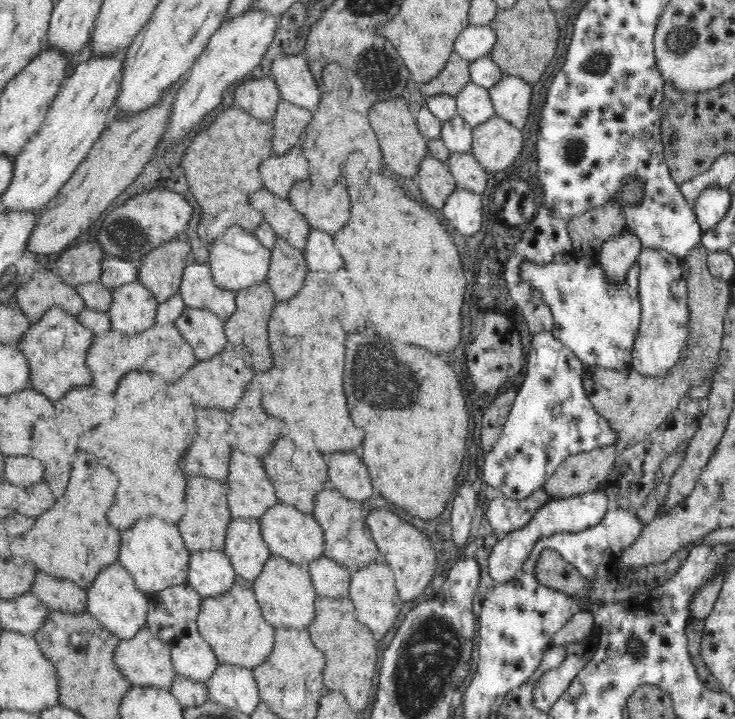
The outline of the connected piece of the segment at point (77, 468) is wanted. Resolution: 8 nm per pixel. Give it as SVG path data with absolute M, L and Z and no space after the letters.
M78 452L65 494L44 514L34 518L34 528L24 536L30 544L28 550L32 550L32 562L40 571L58 579L74 581L85 589L102 567L119 561L120 534L116 534L116 530L106 518L108 508L114 502L116 486L118 480L108 468L104 484L104 466L100 466L96 456L88 452Z

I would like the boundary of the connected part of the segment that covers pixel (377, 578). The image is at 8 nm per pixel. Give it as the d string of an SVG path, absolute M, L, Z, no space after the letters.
M377 560L351 573L348 597L354 605L358 622L366 625L377 641L382 640L388 634L388 630L394 626L404 603L398 596L392 569L382 560Z

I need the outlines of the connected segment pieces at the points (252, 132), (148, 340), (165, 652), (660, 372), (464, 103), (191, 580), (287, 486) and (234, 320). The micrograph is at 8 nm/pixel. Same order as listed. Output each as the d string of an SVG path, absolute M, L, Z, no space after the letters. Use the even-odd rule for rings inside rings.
M234 105L227 110L217 111L216 119L210 126L198 132L190 142L182 160L182 168L186 172L190 190L203 211L196 228L202 242L211 244L232 226L240 226L242 230L255 234L256 228L264 221L258 210L248 202L248 194L252 190L260 190L262 186L258 168L274 154L272 136L273 122L254 118L248 111ZM246 184L258 184L258 188L250 188ZM204 206L208 208L208 214L204 214Z
M158 321L154 326L149 326L148 330L136 334L122 333L114 329L103 333L93 332L92 342L89 343L85 357L86 366L94 376L94 386L108 392L116 390L120 374L128 374L128 370L156 370L156 374L164 374L164 378L174 380L198 361L192 347L177 332L174 325L162 326Z
M147 626L138 630L130 639L120 639L113 651L113 661L133 686L152 686L170 691L176 672L171 663L169 646Z
M643 247L636 262L639 266L639 299L641 302L641 321L639 331L632 349L632 364L636 372L642 376L664 376L682 356L682 350L686 350L686 340L690 332L690 309L688 309L688 291L686 291L686 273L683 271L682 259L670 254L666 250Z
M471 81L455 96L455 101L457 114L471 127L476 127L495 115L488 89Z
M193 551L189 556L186 584L201 598L221 594L234 584L235 572L224 551Z
M280 438L276 448L262 460L276 497L282 504L293 506L304 514L313 514L313 500L329 485L328 468L318 450L302 450L290 438Z
M266 281L253 284L236 292L236 310L224 320L224 332L227 341L244 342L244 346L248 346L248 350L252 350L252 354L260 354L260 366L264 366L264 370L270 368L270 360L272 360L272 354L268 350L268 346L270 346L270 342L268 342L268 320L272 316L272 310L274 310L277 301Z

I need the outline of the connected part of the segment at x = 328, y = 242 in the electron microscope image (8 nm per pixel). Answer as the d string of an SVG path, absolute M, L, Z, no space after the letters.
M313 227L308 235L303 251L308 270L338 270L340 262L344 260L334 246L333 237L330 237L327 231Z

